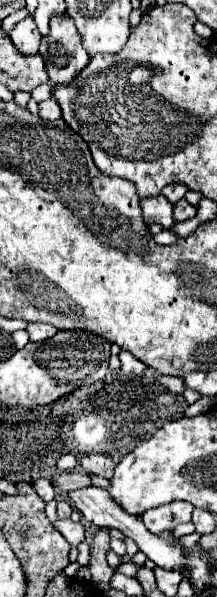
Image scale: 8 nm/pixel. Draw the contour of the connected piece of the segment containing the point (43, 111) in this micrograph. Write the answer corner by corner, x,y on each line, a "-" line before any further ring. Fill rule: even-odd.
48,99
40,103
40,117
46,121
56,121
62,117
60,105
56,105
56,99

